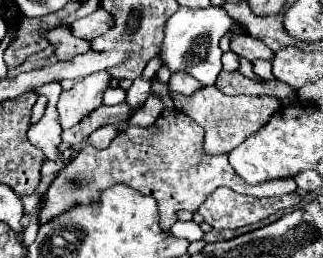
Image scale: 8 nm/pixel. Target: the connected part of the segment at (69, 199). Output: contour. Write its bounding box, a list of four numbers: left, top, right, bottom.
[40,110,296,230]

